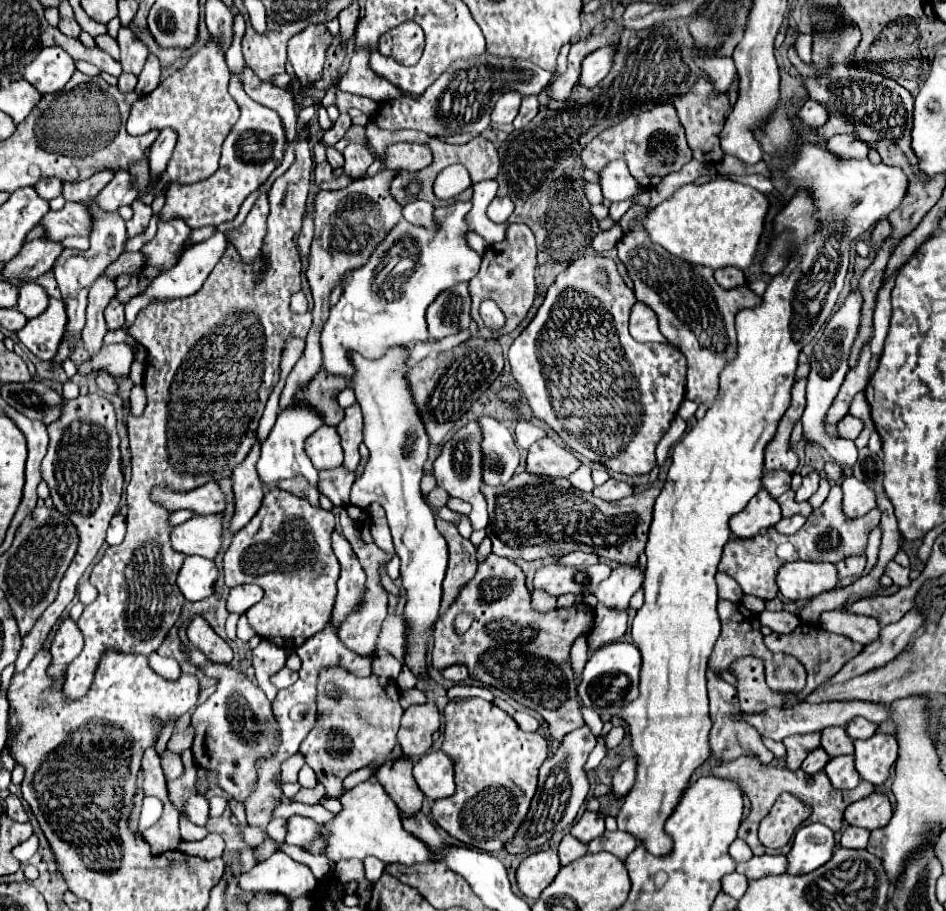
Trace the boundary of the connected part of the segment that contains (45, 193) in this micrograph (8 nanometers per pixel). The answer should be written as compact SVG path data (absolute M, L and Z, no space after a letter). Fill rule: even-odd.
M52 178L52 180L40 180L40 184L36 184L36 192L44 198L44 200L52 200L56 196L62 194L62 180Z

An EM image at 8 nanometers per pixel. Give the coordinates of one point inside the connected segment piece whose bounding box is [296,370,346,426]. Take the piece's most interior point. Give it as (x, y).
(325, 389)

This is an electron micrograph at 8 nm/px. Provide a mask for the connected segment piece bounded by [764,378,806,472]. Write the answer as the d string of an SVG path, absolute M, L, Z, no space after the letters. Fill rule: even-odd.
M806 378L794 382L792 386L792 402L790 408L784 412L782 420L778 422L776 428L776 436L768 442L766 450L764 450L764 470L772 472L772 470L786 470L786 472L794 472L794 468L798 466L798 456L794 452L790 452L790 432L794 428L794 424L800 420L802 412L806 406Z

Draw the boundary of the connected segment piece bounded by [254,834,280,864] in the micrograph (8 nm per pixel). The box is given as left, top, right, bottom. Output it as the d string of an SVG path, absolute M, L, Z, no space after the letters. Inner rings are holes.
M266 834L264 842L262 842L262 844L258 844L258 846L254 848L254 858L256 858L256 864L260 864L260 862L268 860L268 858L270 858L272 854L276 854L276 852L280 852L280 842L276 842L274 838L270 838L270 836Z

